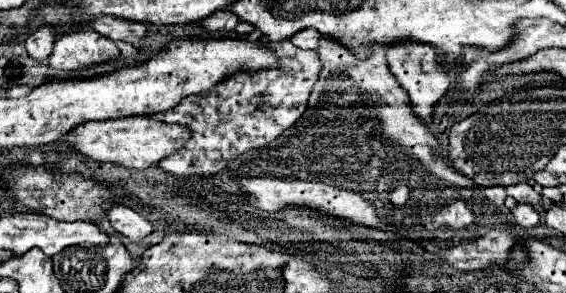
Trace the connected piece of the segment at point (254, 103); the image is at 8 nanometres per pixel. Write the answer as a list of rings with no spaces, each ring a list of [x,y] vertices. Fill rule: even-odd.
[[[308,50],[306,58],[288,58],[288,66],[276,70],[260,70],[258,74],[236,74],[206,92],[184,98],[178,106],[154,114],[162,122],[178,122],[192,130],[192,138],[184,148],[164,158],[158,166],[176,176],[214,176],[228,168],[240,154],[268,146],[284,130],[292,128],[306,112],[312,86],[322,70],[316,50]]]

